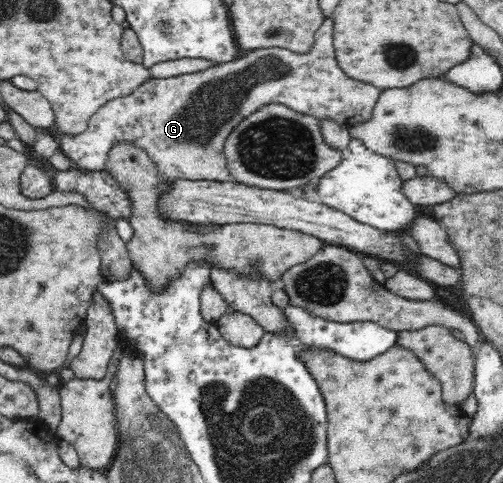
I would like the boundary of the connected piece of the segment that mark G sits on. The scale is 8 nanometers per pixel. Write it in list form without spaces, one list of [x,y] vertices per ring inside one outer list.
[[[325,18],[315,35],[310,51],[298,54],[284,48],[260,48],[243,53],[235,61],[217,64],[204,71],[182,73],[166,79],[147,79],[130,95],[112,99],[100,106],[89,119],[86,131],[80,135],[64,135],[52,123],[52,133],[60,144],[60,150],[67,155],[73,166],[84,170],[105,169],[110,148],[119,141],[132,140],[154,160],[158,172],[173,180],[225,182],[232,177],[227,169],[223,154],[224,140],[247,115],[269,103],[282,103],[296,112],[312,115],[318,119],[331,119],[347,128],[356,122],[370,119],[374,106],[381,94],[374,84],[356,80],[346,75],[339,67],[333,46],[334,22]]]

